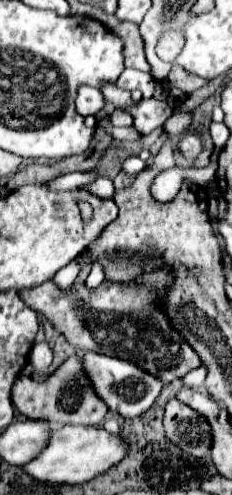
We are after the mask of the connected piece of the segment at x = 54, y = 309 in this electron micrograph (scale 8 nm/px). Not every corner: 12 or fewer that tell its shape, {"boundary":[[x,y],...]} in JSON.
{"boundary":[[171,269],[131,285],[21,289],[81,351],[165,383],[201,365],[161,309]]}

